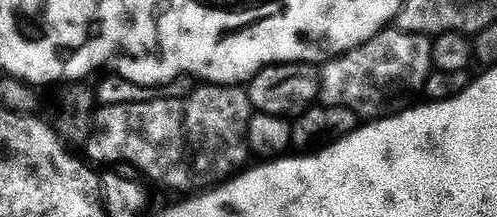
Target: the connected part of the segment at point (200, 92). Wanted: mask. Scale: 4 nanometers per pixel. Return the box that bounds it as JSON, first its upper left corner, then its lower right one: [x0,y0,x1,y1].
[84,82,251,190]

